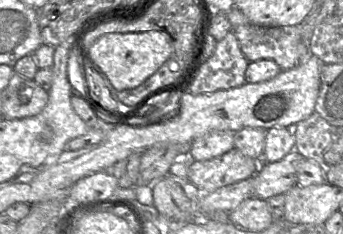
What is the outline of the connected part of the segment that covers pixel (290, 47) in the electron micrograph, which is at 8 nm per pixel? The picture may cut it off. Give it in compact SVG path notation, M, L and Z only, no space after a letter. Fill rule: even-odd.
M243 24L233 27L239 46L249 62L260 59L275 61L282 70L289 70L299 65L298 44L302 41L299 25L296 26L260 26Z

